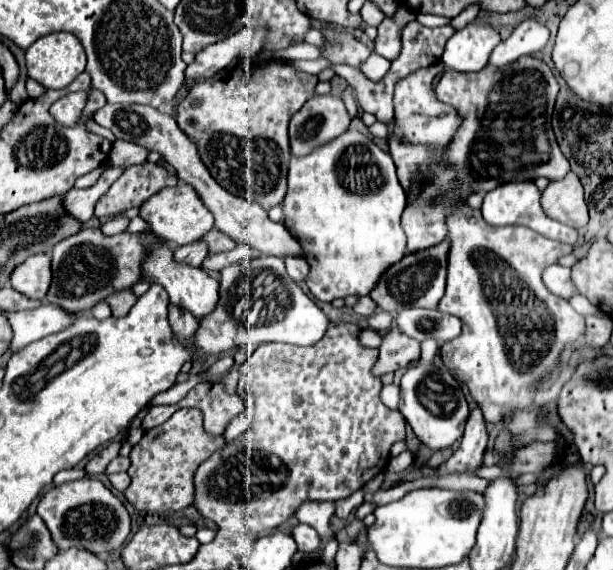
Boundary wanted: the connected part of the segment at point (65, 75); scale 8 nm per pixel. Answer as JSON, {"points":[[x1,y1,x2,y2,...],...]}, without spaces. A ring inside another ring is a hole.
{"points":[[51,33,37,39,25,51,25,67,27,67,27,75,37,83,41,83,45,89,63,89,81,71,85,71,85,51,73,33]]}

